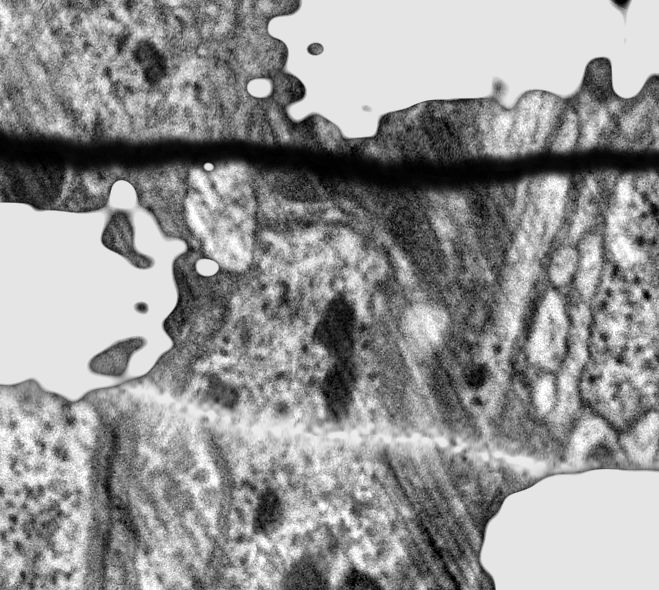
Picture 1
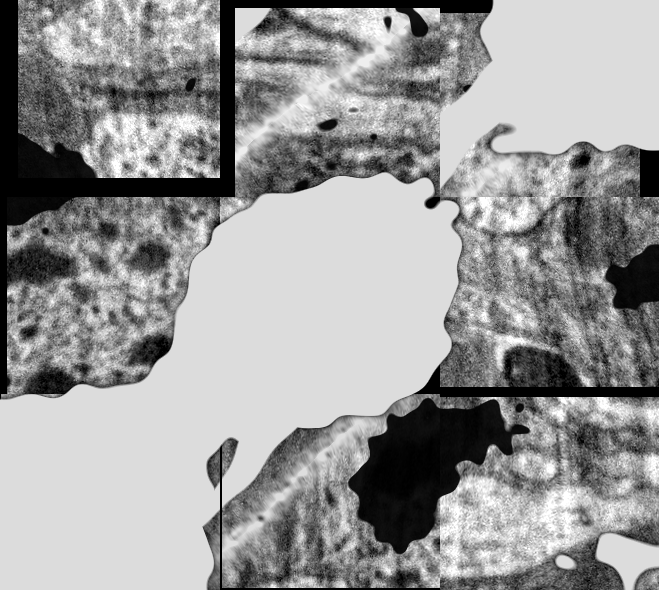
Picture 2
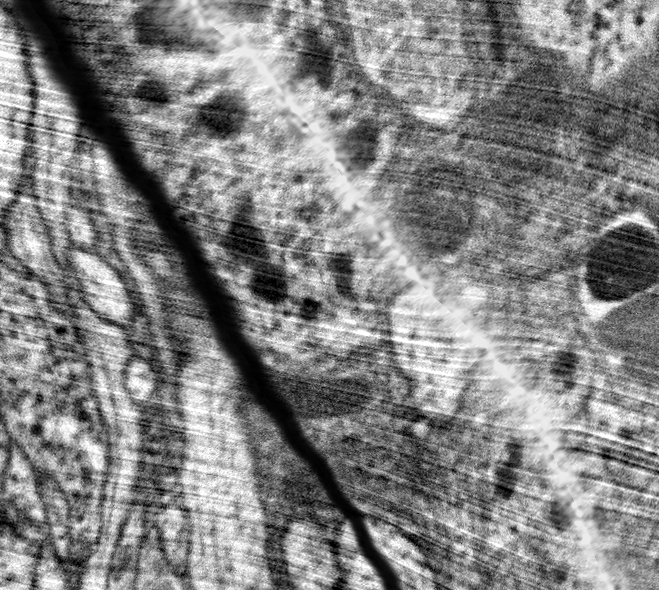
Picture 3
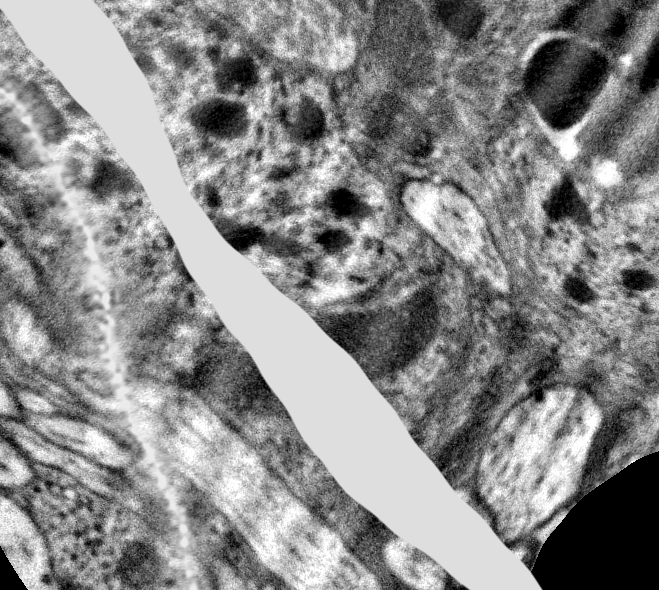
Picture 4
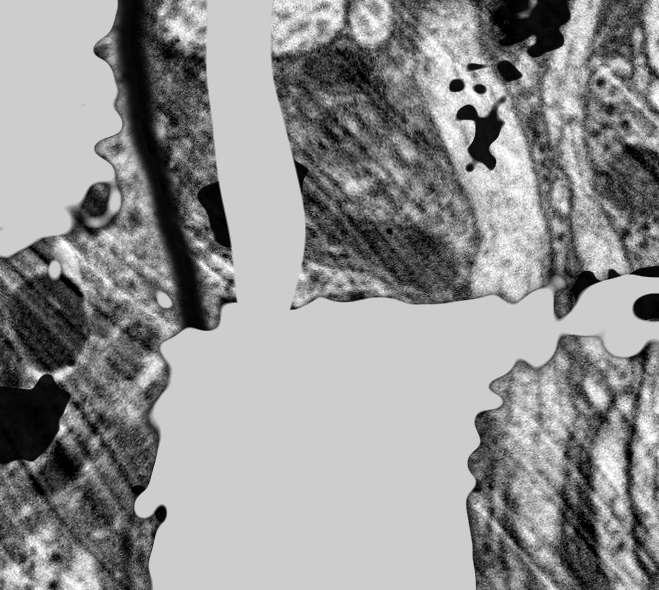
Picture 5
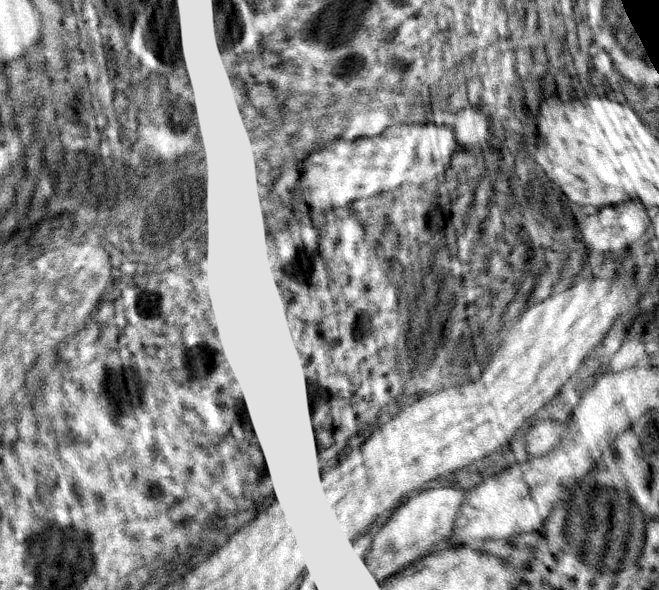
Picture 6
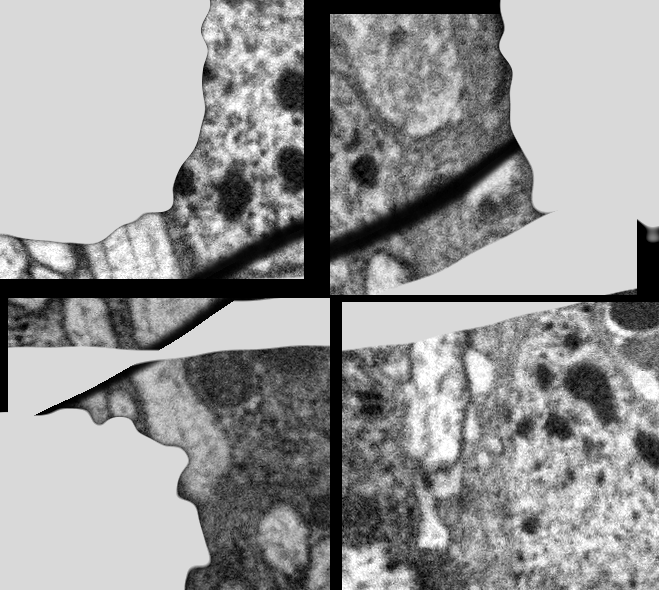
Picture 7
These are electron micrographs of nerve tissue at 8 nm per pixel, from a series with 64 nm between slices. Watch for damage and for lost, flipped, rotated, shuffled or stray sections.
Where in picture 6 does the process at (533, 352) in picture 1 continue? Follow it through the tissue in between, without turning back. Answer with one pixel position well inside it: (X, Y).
(414, 526)

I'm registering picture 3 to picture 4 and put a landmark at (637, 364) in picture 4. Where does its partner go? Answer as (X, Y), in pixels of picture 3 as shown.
(483, 586)

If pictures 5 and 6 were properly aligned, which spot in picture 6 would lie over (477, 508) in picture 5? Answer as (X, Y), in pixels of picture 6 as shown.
(179, 574)

